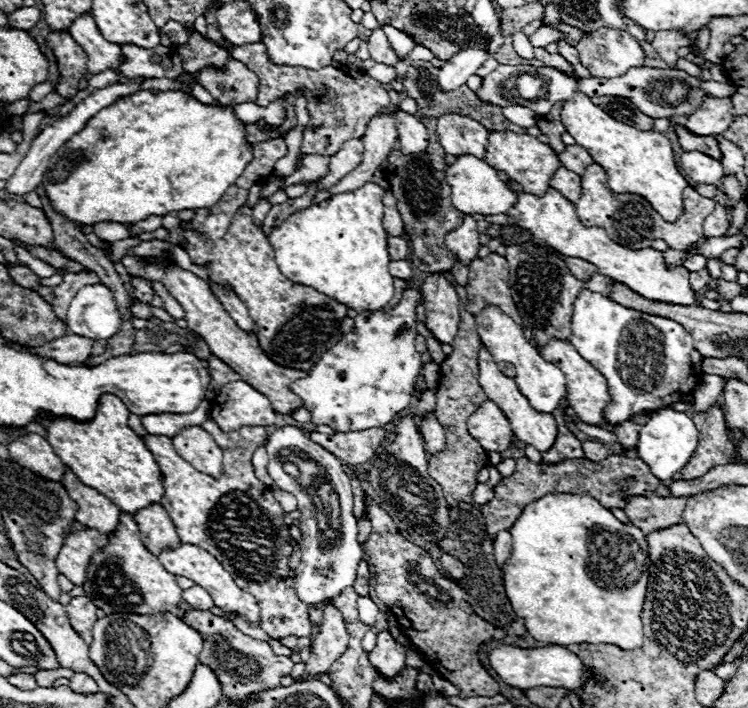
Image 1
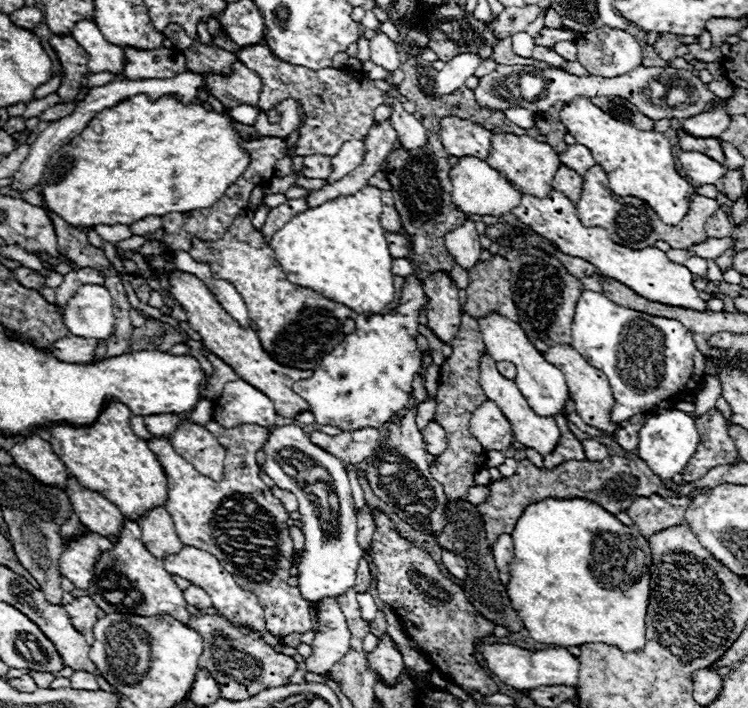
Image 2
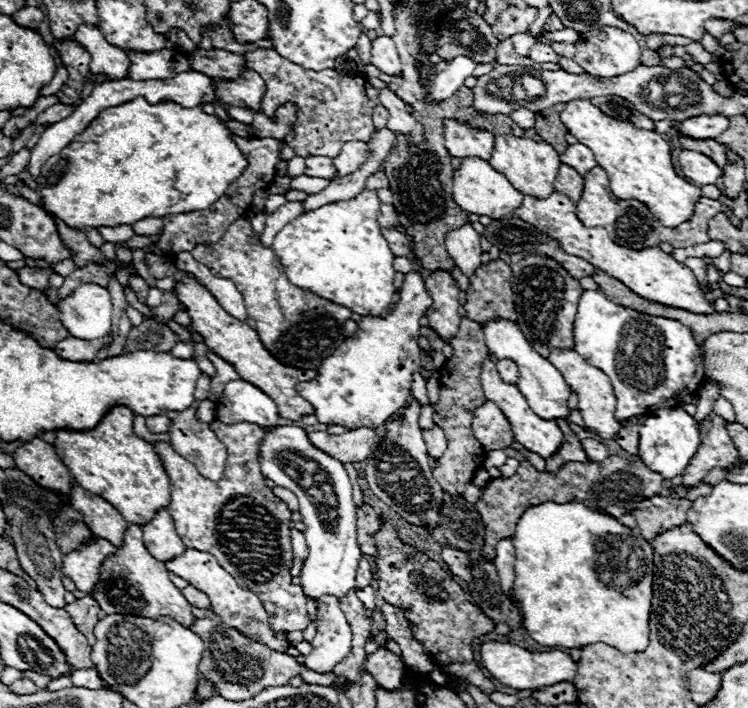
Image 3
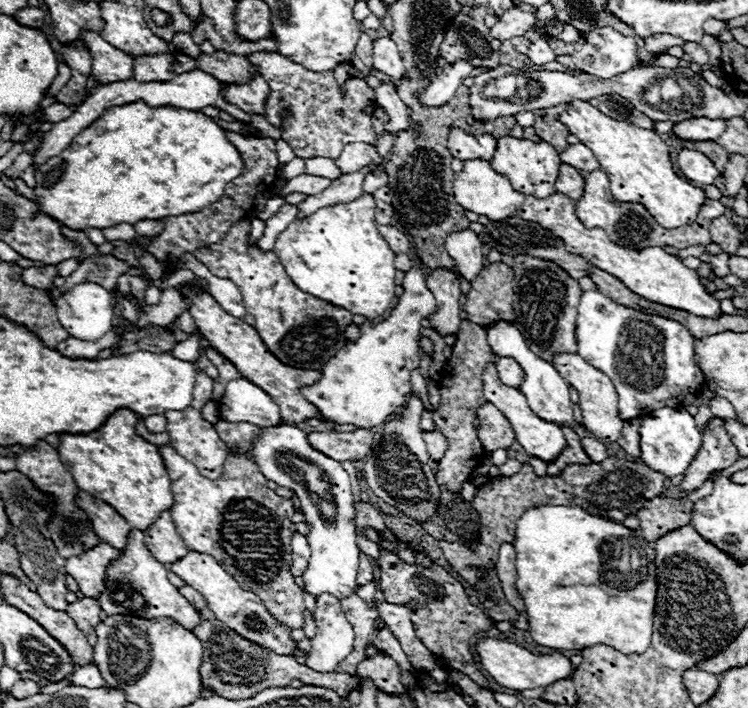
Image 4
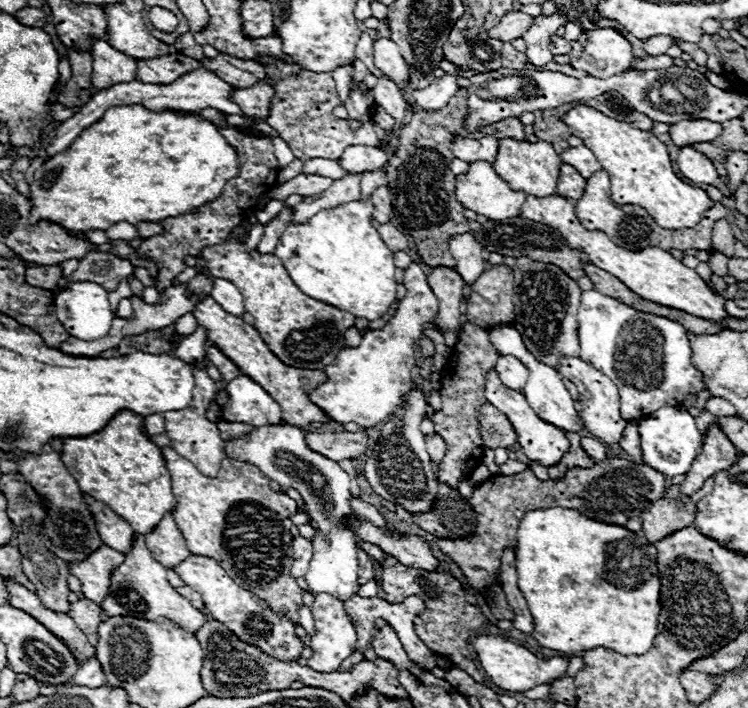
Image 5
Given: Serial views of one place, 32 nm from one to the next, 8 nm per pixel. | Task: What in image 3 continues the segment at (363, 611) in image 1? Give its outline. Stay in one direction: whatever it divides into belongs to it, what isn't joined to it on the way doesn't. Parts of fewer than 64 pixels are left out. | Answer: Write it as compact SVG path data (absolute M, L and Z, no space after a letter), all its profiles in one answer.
M366 586L364 590L358 590L360 602L364 602L364 608L366 608L366 610L372 610L372 612L376 612L376 604L374 604L376 594L374 594L374 592L376 592L376 590L374 590L372 586Z

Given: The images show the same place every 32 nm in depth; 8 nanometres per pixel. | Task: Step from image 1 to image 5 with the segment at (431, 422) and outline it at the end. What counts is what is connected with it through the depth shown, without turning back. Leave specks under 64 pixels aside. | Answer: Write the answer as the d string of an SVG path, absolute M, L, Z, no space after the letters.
M434 432L432 436L426 436L424 440L426 440L426 444L428 444L428 454L430 454L430 458L440 464L442 458L444 458L444 454L446 454L446 442L444 442L444 438Z

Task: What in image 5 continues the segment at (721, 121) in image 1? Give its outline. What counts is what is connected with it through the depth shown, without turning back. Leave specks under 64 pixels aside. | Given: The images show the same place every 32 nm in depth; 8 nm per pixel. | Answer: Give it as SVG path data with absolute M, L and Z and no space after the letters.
M684 120L678 122L670 128L670 136L674 144L686 146L686 144L696 144L696 142L710 142L716 140L722 134L724 126L720 122L710 122L710 120Z

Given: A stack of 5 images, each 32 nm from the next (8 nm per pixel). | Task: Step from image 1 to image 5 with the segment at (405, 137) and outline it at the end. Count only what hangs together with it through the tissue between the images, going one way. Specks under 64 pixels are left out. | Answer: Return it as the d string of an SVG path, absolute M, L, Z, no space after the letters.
M378 78L378 84L372 88L374 92L374 98L376 98L376 104L382 106L394 120L396 120L396 126L394 128L404 128L404 118L406 118L406 102L402 100L400 96L400 90L398 86L388 80L388 78Z

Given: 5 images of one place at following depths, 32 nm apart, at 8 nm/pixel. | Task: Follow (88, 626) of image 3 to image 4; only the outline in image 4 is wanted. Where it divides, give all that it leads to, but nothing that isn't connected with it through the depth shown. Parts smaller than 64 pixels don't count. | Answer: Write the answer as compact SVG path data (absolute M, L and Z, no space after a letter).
M82 598L82 600L76 600L76 602L68 604L66 612L74 618L76 626L86 634L90 646L94 646L96 644L94 628L100 622L100 612L102 612L98 602L94 598Z

